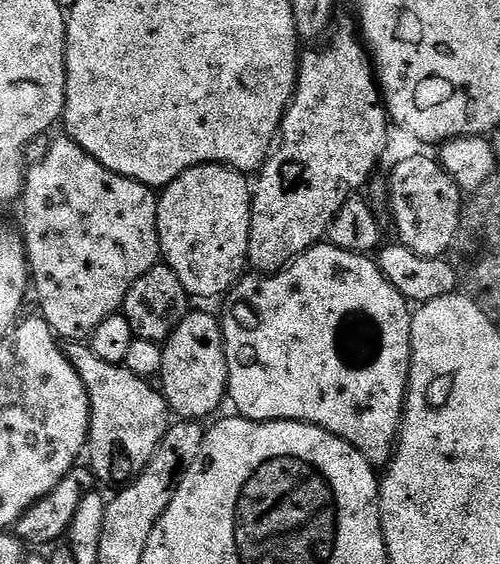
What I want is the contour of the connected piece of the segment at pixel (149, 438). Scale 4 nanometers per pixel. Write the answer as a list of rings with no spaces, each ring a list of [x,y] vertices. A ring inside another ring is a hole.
[[[70,341],[64,354],[74,363],[74,371],[82,379],[90,399],[90,431],[86,446],[92,474],[97,482],[123,486],[135,481],[160,450],[162,439],[170,424],[168,400],[151,380],[134,375],[130,370],[98,359],[91,344]]]

